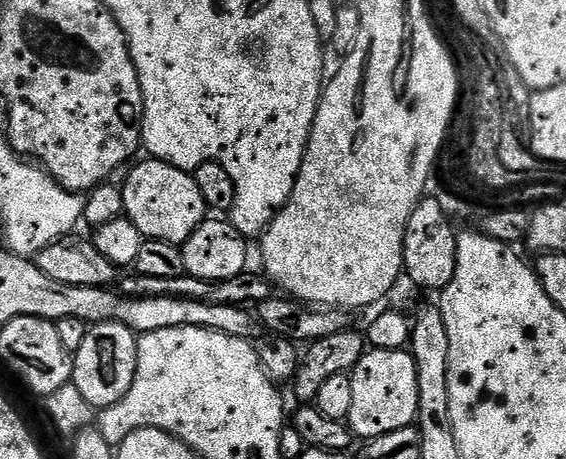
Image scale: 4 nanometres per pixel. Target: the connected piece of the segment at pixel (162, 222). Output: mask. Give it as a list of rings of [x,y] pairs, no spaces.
[[[145,158],[142,164],[136,164],[128,169],[129,177],[123,183],[124,215],[141,231],[142,237],[166,240],[168,244],[178,246],[184,244],[207,218],[207,209],[203,194],[199,194],[199,186],[195,186],[190,173],[162,160]]]

